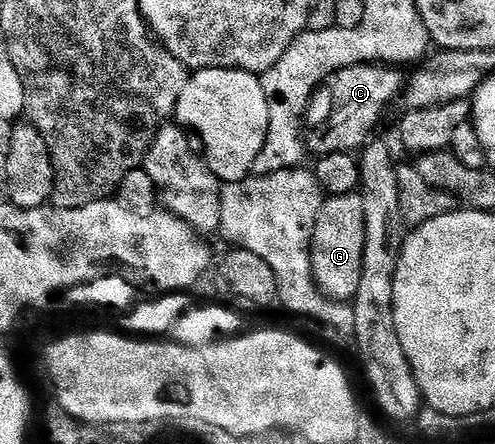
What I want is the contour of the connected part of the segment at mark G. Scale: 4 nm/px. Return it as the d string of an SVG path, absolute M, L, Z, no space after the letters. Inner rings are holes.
M360 191L342 196L329 196L322 203L319 218L315 222L311 266L315 282L324 296L331 300L353 300L363 269L363 242L366 238L363 198Z

